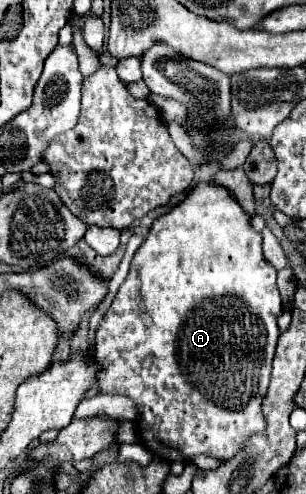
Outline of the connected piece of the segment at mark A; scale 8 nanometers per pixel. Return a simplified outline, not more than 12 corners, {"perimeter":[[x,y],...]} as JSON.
{"perimeter":[[198,183],[96,329],[152,455],[266,429],[276,269]]}

